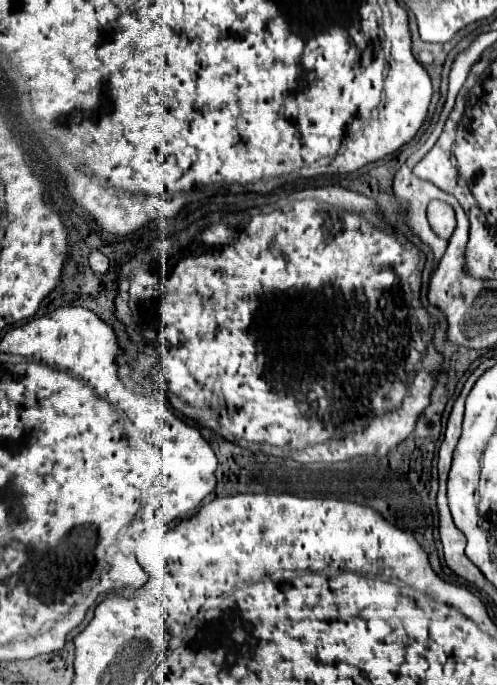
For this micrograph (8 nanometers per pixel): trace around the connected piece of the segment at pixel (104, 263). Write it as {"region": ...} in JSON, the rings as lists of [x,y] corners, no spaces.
{"region":[[[92,250],[90,252],[90,268],[94,272],[104,274],[108,270],[108,256],[104,256],[100,250]]]}

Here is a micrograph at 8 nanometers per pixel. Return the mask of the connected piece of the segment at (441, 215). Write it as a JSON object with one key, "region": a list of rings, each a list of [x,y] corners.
{"region":[[[440,200],[428,204],[428,220],[430,220],[430,226],[436,230],[436,234],[442,238],[450,238],[456,228],[456,216],[452,206]]]}

